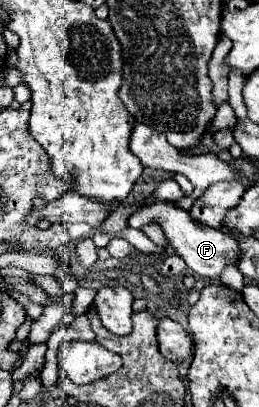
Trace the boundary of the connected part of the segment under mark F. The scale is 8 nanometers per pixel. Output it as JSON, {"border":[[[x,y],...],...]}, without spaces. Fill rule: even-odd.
{"border":[[[157,200],[153,204],[141,206],[135,214],[129,216],[129,226],[131,228],[143,228],[145,224],[151,224],[151,222],[155,222],[155,224],[159,224],[163,228],[163,234],[171,242],[175,254],[179,258],[183,258],[185,264],[187,264],[187,268],[191,272],[199,274],[199,276],[207,276],[207,278],[219,280],[219,276],[221,276],[221,272],[223,272],[223,268],[227,264],[237,264],[235,262],[235,254],[239,254],[237,242],[231,236],[223,234],[221,230],[213,230],[209,226],[203,226],[187,210],[179,208],[175,202]],[[227,248],[231,248],[229,254],[227,254]]]}

